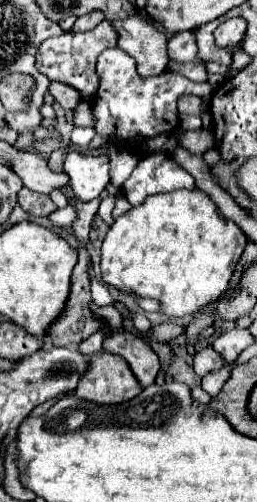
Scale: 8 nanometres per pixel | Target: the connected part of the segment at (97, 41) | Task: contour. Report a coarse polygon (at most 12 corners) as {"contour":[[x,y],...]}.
{"contour":[[105,19],[37,47],[35,65],[89,103],[99,89],[97,55],[117,45]]}

